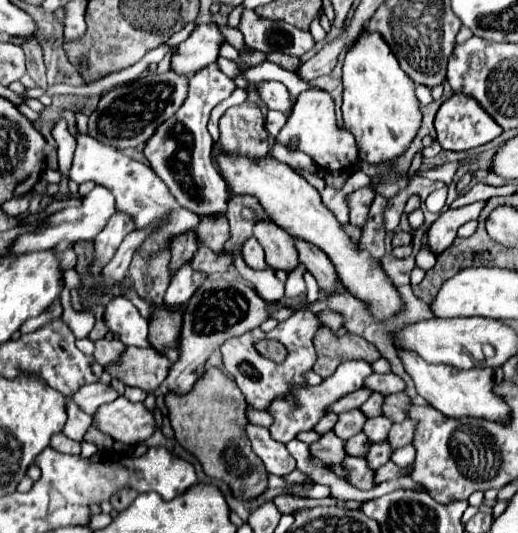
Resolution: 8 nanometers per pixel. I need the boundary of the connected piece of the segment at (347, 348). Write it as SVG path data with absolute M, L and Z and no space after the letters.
M321 326L317 330L313 342L317 350L317 362L313 370L321 378L329 378L335 372L335 368L345 360L379 360L377 348L361 336L335 336L333 330L327 326Z

